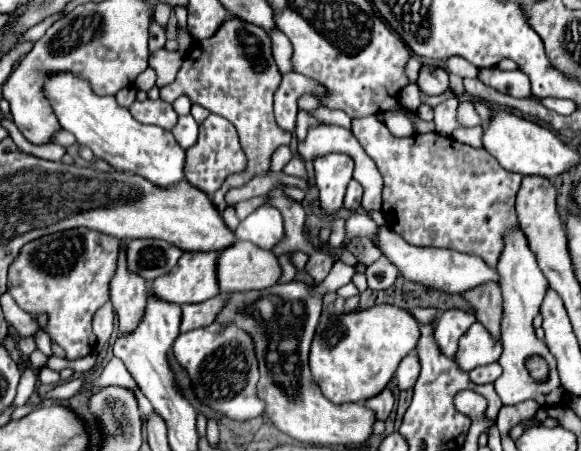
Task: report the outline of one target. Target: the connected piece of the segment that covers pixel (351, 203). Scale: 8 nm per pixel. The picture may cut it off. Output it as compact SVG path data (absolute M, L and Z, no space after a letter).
M350 180L346 196L344 196L344 208L354 212L354 210L360 208L360 202L362 202L362 186L360 186L360 182Z

